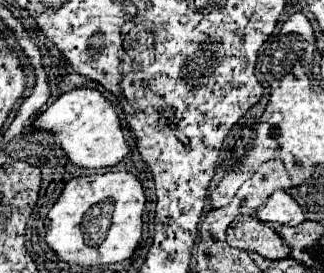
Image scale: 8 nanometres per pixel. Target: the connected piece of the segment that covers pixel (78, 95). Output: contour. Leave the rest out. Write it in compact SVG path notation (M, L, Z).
M73 88L61 94L45 112L37 116L33 126L37 130L53 132L57 144L65 150L69 160L83 168L115 166L131 150L113 102L93 88Z

